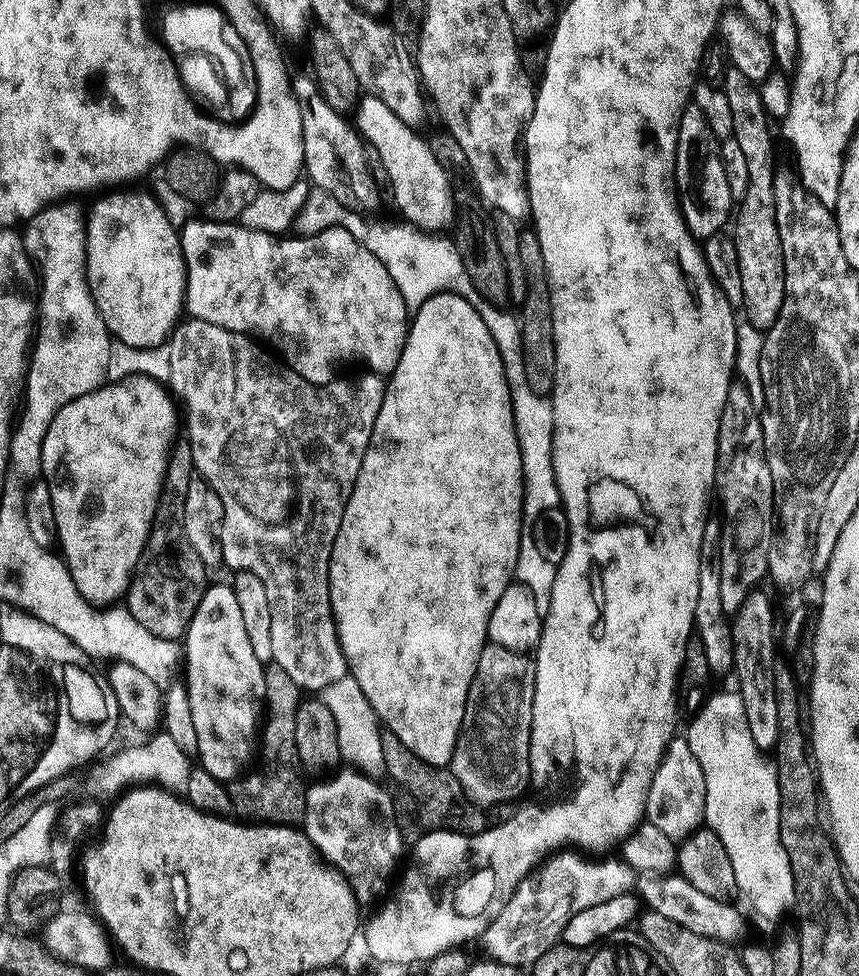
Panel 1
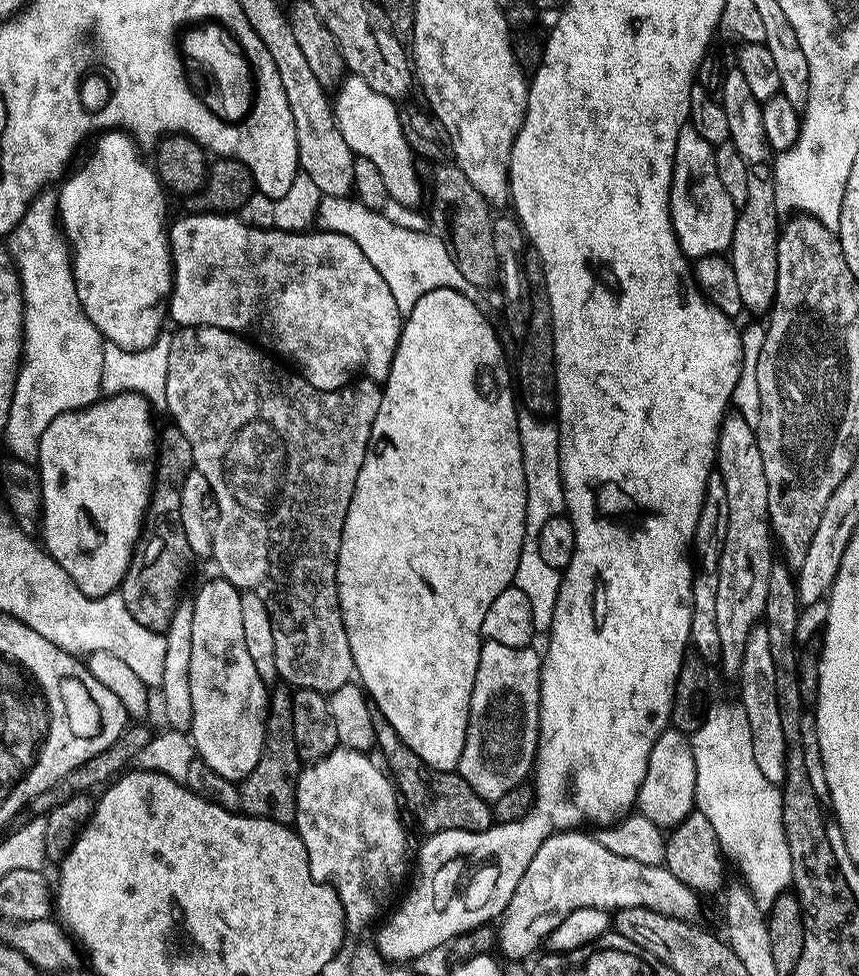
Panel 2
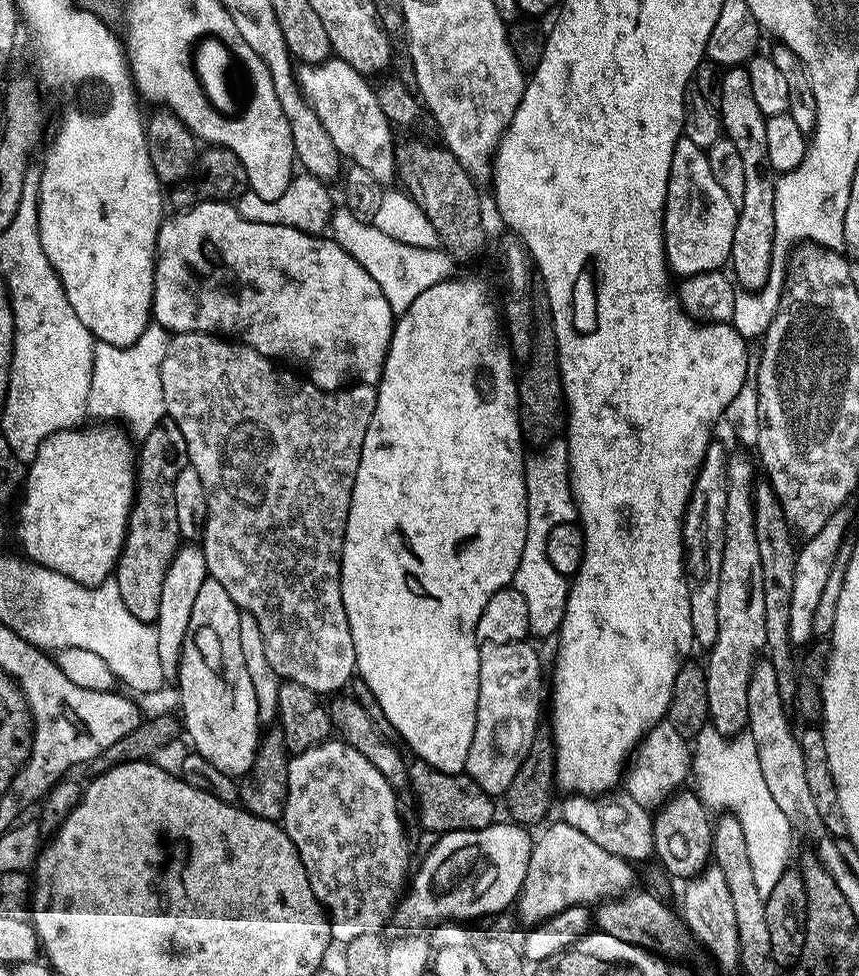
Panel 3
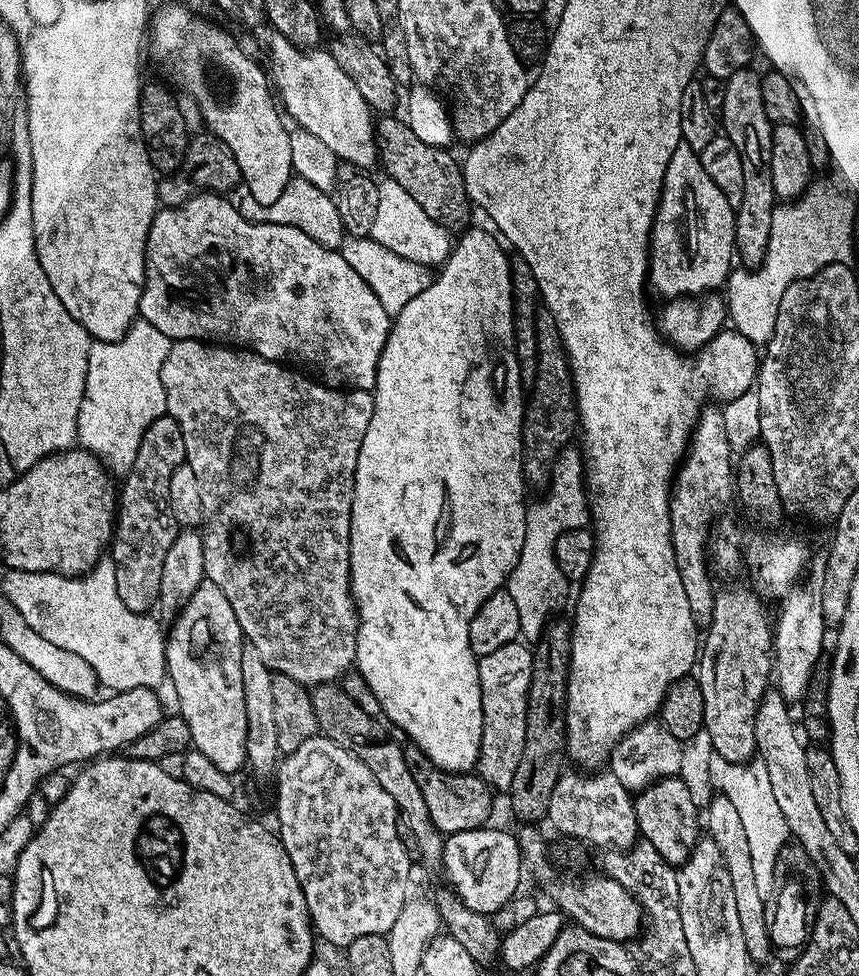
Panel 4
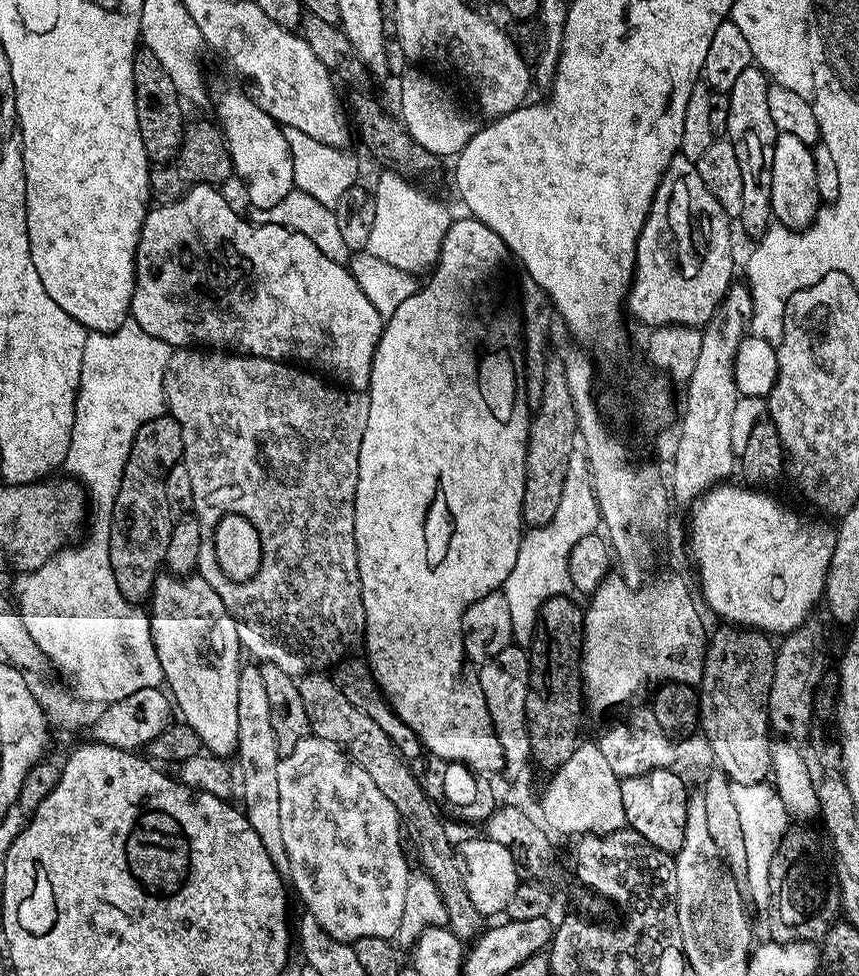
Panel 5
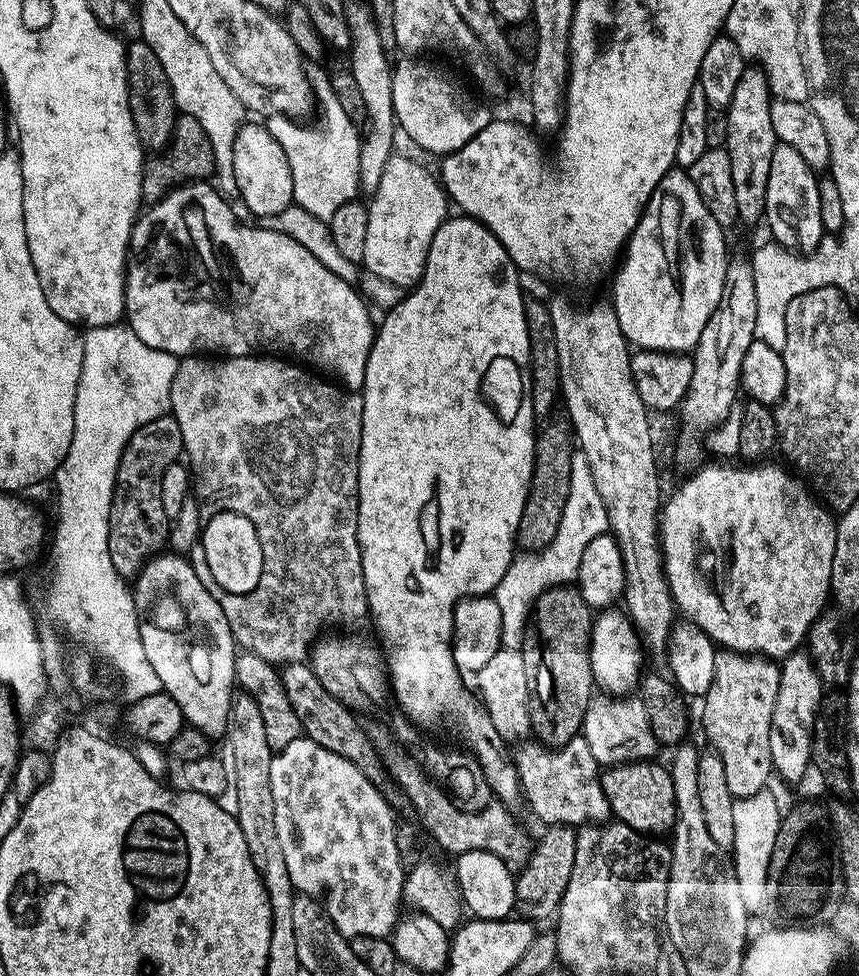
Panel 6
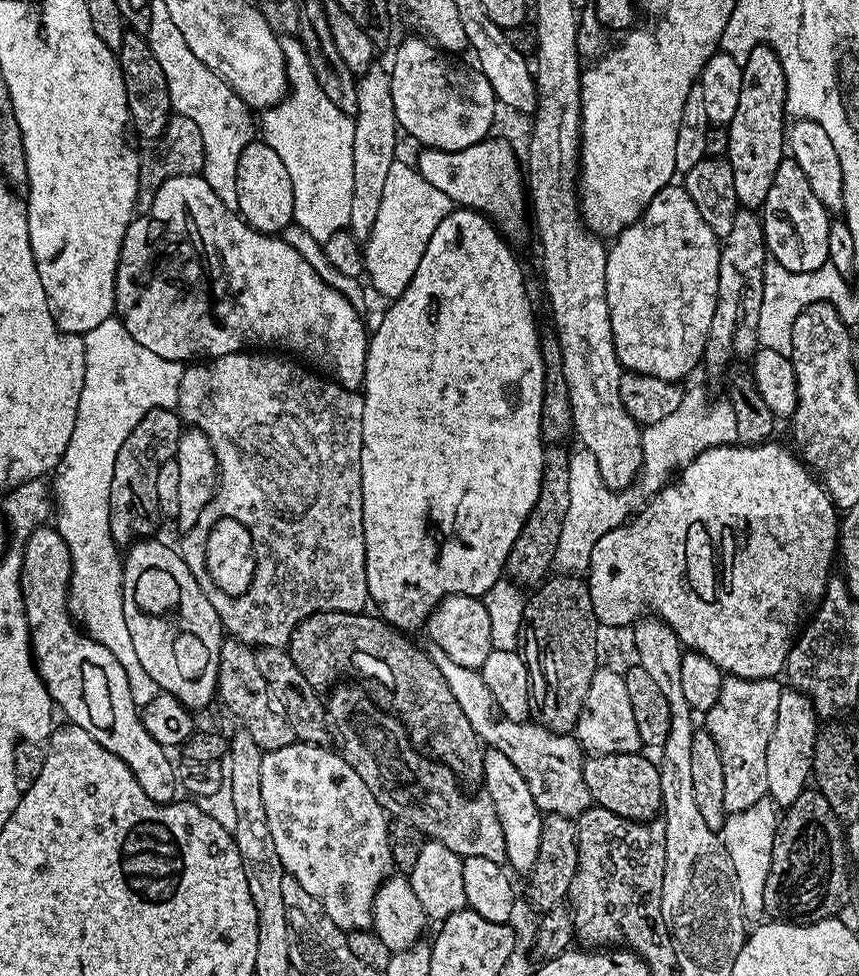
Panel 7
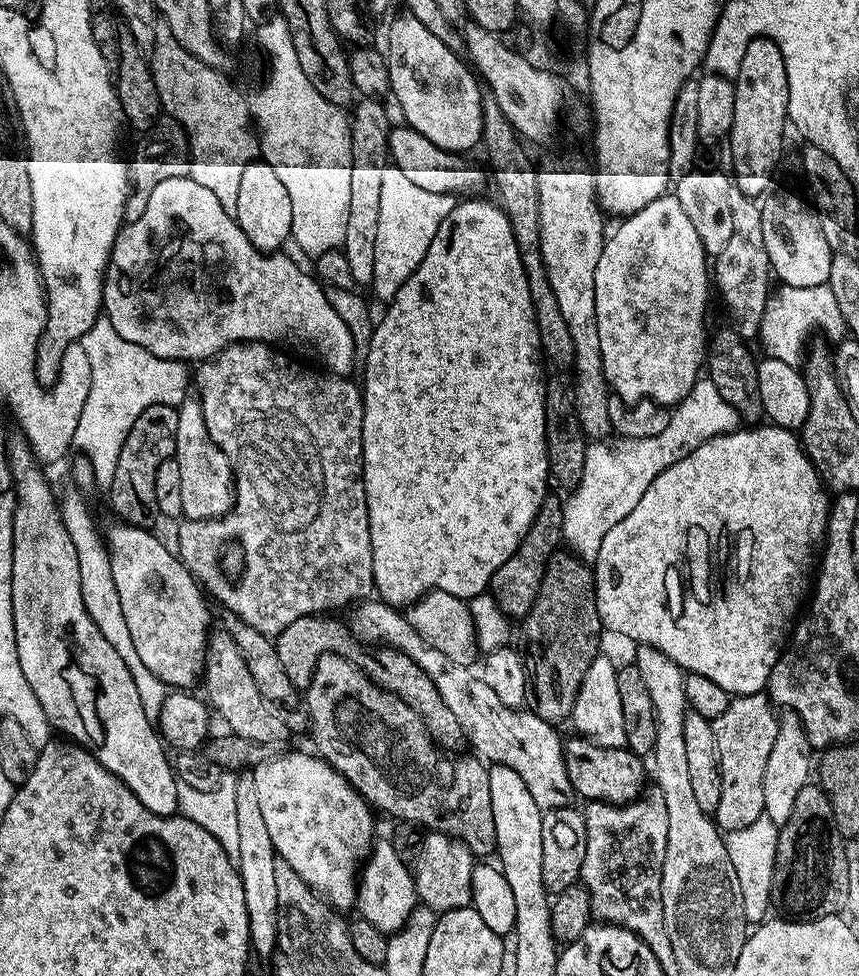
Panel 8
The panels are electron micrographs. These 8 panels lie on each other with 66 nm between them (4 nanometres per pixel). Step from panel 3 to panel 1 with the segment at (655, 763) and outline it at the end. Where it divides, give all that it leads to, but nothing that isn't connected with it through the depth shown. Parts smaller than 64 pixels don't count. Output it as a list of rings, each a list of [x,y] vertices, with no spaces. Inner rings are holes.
[[[673,737],[668,744],[662,762],[651,780],[647,794],[645,819],[658,826],[671,840],[682,842],[703,825],[705,814],[705,775],[694,752],[690,750],[687,737]]]

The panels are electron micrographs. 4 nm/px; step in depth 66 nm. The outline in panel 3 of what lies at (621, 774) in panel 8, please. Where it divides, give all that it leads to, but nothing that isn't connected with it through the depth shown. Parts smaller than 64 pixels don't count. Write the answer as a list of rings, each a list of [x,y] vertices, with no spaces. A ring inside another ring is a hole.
[[[677,791],[659,808],[652,817],[652,833],[654,834],[655,859],[672,876],[691,878],[697,872],[703,872],[710,863],[712,855],[713,821],[708,821],[709,809],[704,807],[695,791]]]

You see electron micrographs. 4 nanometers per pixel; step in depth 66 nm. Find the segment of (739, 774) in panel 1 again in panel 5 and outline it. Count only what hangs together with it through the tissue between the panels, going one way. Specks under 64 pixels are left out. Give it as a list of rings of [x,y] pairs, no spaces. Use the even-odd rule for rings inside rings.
[[[765,782],[762,784],[754,784],[752,786],[742,786],[741,784],[735,785],[733,787],[733,798],[734,803],[738,806],[738,813],[739,813],[739,823],[742,825],[743,831],[743,841],[746,842],[746,853],[747,853],[747,881],[749,882],[749,886],[747,889],[747,895],[750,897],[752,895],[752,900],[754,903],[760,907],[760,910],[767,909],[768,903],[770,902],[770,862],[772,857],[774,857],[774,852],[778,849],[778,844],[782,840],[784,833],[788,831],[790,827],[790,817],[788,811],[786,810],[786,806],[782,806],[782,798],[778,798],[778,794],[776,793],[775,787],[771,783]]]

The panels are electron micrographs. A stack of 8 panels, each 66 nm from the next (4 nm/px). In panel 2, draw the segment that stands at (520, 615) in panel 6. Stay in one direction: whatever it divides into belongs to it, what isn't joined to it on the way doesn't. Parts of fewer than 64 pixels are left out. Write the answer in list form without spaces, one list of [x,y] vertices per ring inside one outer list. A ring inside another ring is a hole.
[[[524,410],[518,416],[518,434],[526,478],[526,534],[522,542],[522,558],[518,558],[514,587],[522,590],[522,594],[526,594],[537,633],[544,634],[552,627],[554,606],[558,606],[562,572],[561,569],[548,565],[542,558],[538,550],[538,534],[542,526],[550,522],[550,518],[559,516],[565,511],[564,483],[560,473],[560,430],[551,419],[541,418],[534,412]]]

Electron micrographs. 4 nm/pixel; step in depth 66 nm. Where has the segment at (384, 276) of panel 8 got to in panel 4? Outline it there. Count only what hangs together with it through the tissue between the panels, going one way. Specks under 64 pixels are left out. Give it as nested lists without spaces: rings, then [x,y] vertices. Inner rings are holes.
[[[387,178],[379,181],[378,214],[375,215],[370,236],[382,246],[386,246],[386,250],[394,250],[394,254],[402,254],[402,258],[410,258],[410,262],[429,266],[443,265],[452,253],[454,243],[453,233],[448,228],[430,218],[430,215],[422,210],[422,206],[414,202],[397,182]]]

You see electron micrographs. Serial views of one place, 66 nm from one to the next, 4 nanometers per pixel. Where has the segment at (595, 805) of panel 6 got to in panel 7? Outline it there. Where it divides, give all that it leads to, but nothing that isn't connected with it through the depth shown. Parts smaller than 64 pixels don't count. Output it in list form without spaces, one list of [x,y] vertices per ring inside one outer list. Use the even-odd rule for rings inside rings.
[[[435,646],[429,647],[427,653],[441,670],[447,686],[481,741],[492,743],[489,744],[491,751],[506,754],[506,758],[518,766],[518,774],[526,778],[526,786],[530,786],[530,794],[534,794],[534,802],[540,807],[541,813],[578,818],[587,808],[593,807],[594,801],[586,788],[584,777],[585,757],[575,735],[551,732],[541,724],[528,720],[501,718],[496,705],[492,703],[490,690],[477,669],[458,666],[458,662],[454,662],[446,650]]]

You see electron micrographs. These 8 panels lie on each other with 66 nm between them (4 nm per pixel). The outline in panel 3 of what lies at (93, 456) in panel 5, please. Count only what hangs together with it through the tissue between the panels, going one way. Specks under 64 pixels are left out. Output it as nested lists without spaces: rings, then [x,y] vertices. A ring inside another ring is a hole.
[[[150,326],[140,335],[138,342],[125,348],[96,342],[93,346],[93,381],[87,415],[96,422],[125,420],[137,441],[144,440],[160,420],[165,419],[160,371],[162,358],[166,358],[170,334],[159,326]]]

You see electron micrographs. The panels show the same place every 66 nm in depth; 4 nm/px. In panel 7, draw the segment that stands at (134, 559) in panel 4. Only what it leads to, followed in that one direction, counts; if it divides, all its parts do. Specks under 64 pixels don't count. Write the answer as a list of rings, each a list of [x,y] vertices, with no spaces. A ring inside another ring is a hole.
[[[162,408],[150,410],[150,414],[146,414],[146,418],[142,418],[130,430],[130,436],[126,438],[126,442],[123,442],[115,459],[114,476],[110,485],[109,526],[112,531],[113,545],[131,546],[138,540],[146,540],[157,535],[156,527],[162,523],[160,507],[158,506],[158,470],[162,470],[162,466],[167,460],[175,457],[181,431],[182,421],[179,411]]]

